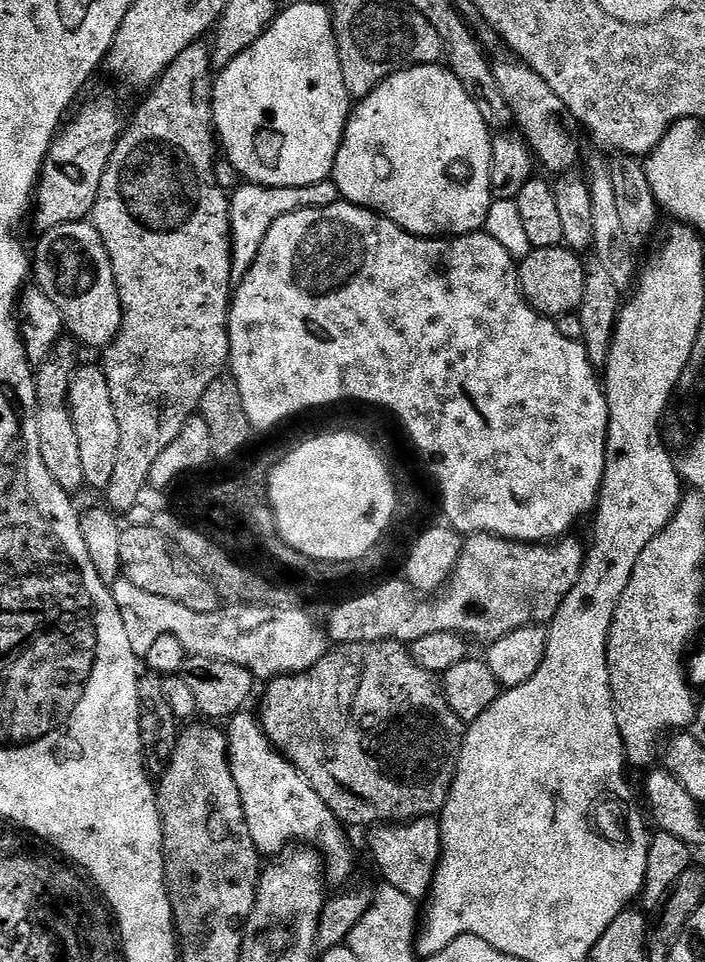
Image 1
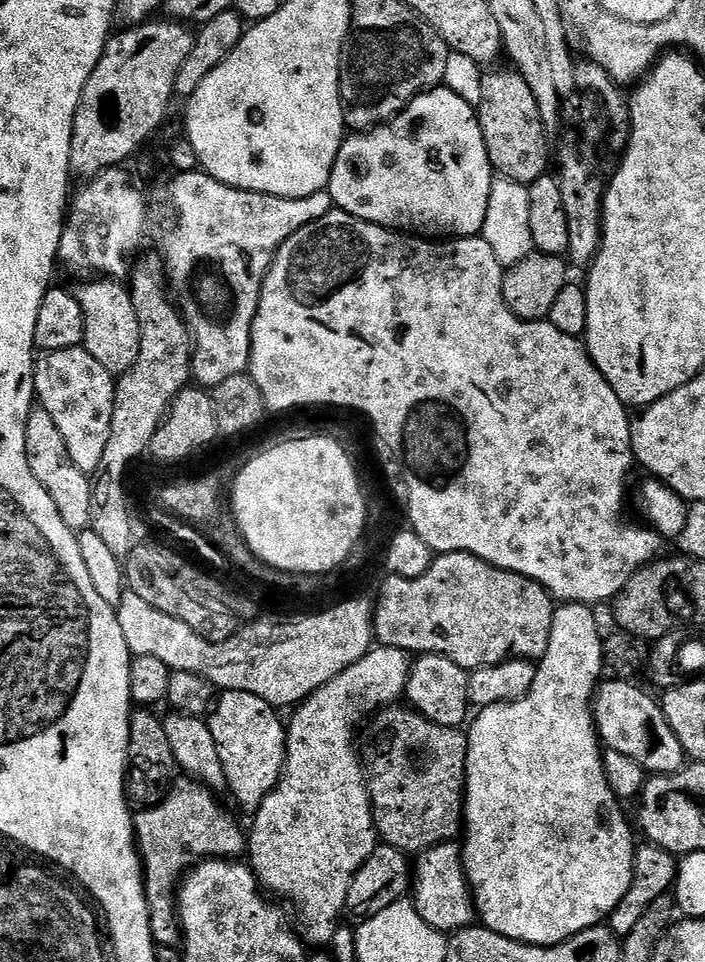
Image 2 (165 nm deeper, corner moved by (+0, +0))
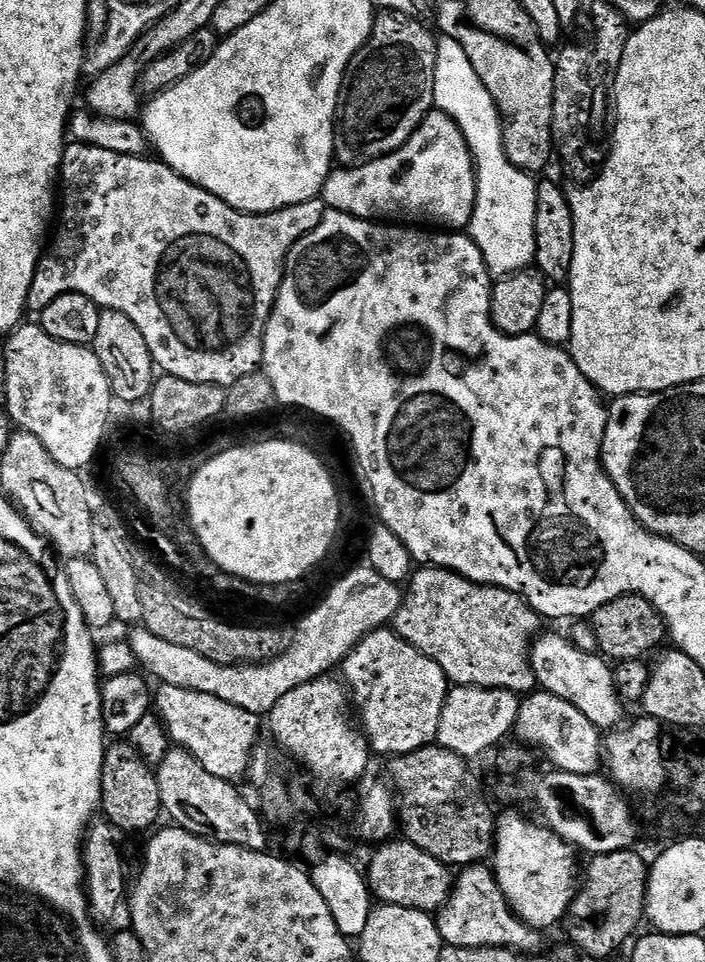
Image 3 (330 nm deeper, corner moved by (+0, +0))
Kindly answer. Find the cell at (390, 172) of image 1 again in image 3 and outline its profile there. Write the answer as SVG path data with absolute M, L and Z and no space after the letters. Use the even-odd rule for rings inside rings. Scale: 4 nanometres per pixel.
M433 110L398 150L369 164L333 170L324 184L322 199L331 211L345 212L359 220L427 226L432 230L464 230L472 221L472 211L476 205L476 165L472 162L472 151L468 149L462 130L458 130L445 112Z

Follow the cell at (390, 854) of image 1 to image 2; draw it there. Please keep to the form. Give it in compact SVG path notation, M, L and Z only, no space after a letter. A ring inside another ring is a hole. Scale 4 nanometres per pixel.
M459 843L439 844L415 857L410 899L418 914L422 914L422 922L434 926L434 930L451 934L473 927L476 905L472 903L472 889L464 872L464 853Z

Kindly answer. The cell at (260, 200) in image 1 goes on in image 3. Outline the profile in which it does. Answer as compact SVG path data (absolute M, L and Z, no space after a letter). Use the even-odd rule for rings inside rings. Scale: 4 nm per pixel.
M69 143L64 150L64 157L60 163L59 183L62 185L62 207L58 212L58 220L60 216L60 233L56 236L56 241L52 245L47 245L46 251L41 255L40 265L36 267L34 274L34 282L30 286L30 294L28 295L28 307L33 313L40 313L46 310L46 306L50 306L50 302L54 302L54 298L58 298L62 294L86 294L86 298L90 298L101 310L109 312L121 312L126 314L126 318L130 318L130 322L134 322L134 326L138 326L138 330L142 330L142 338L146 338L146 346L152 355L152 363L163 375L173 376L174 378L182 378L186 382L198 382L199 384L213 384L225 390L232 387L234 382L238 382L238 378L246 378L246 374L254 374L264 363L264 335L266 334L266 326L268 319L272 313L272 307L276 304L278 298L278 290L282 286L282 278L284 277L284 267L288 261L290 250L300 241L303 236L310 234L310 230L314 230L314 226L318 226L318 222L322 222L326 211L326 205L323 199L307 200L306 202L298 202L298 206L286 206L277 212L240 212L234 206L230 206L226 202L222 202L222 198L218 198L214 194L210 194L206 190L199 188L194 182L190 182L186 178L182 178L169 164L161 162L156 158L148 156L127 156L126 154L114 154L114 150L102 150L101 148L91 148L88 144Z

